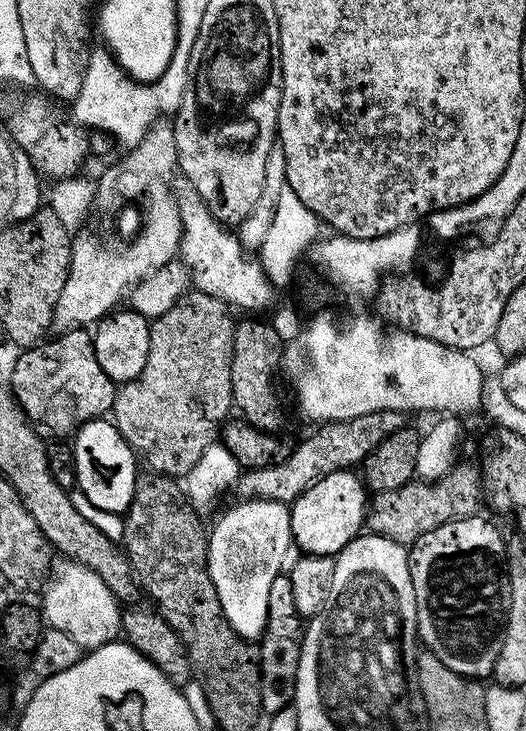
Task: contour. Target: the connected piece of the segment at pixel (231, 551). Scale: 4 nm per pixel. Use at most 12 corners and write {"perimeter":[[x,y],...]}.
{"perimeter":[[244,498],[208,532],[232,629],[256,642],[292,542],[292,513]]}

